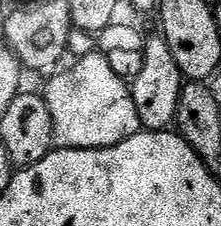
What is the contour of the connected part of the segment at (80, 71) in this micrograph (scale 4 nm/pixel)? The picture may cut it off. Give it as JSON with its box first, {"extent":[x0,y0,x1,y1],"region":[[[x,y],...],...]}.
{"extent":[44,51,142,149],"region":[[[93,51],[82,57],[71,69],[63,68],[49,78],[50,81],[44,88],[46,106],[52,115],[54,128],[54,143],[60,149],[107,149],[142,129],[140,115],[136,115],[136,103],[132,103],[130,85],[125,80],[116,76],[106,59],[98,51]]]}

